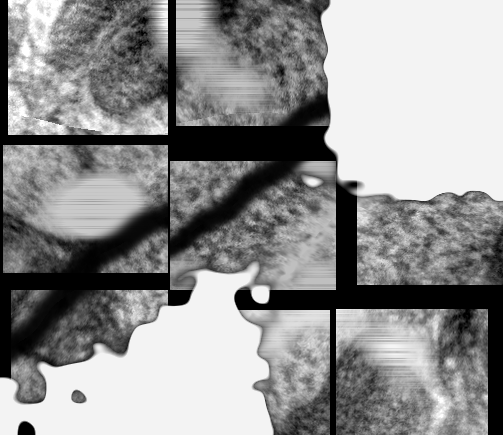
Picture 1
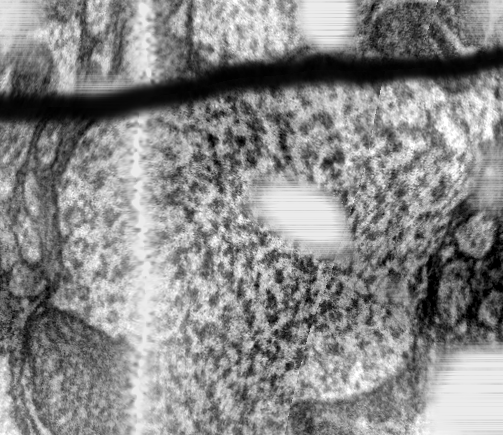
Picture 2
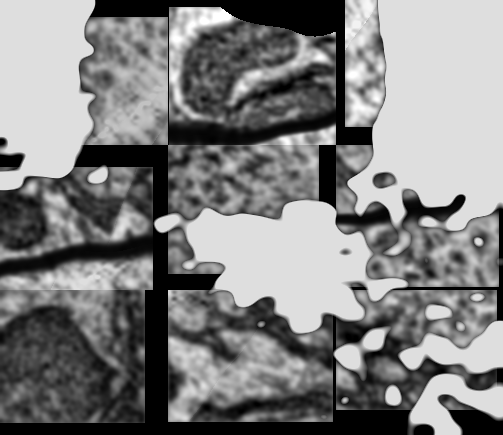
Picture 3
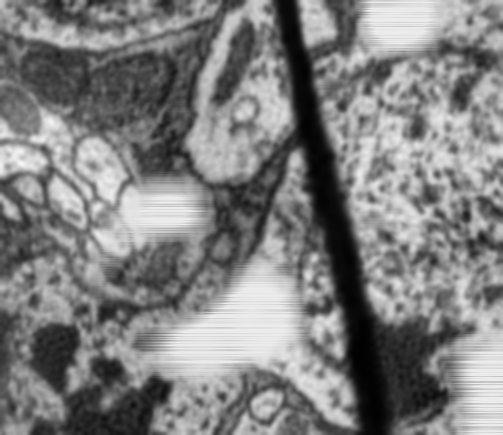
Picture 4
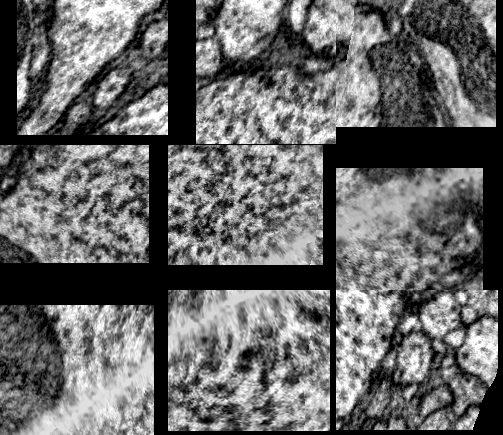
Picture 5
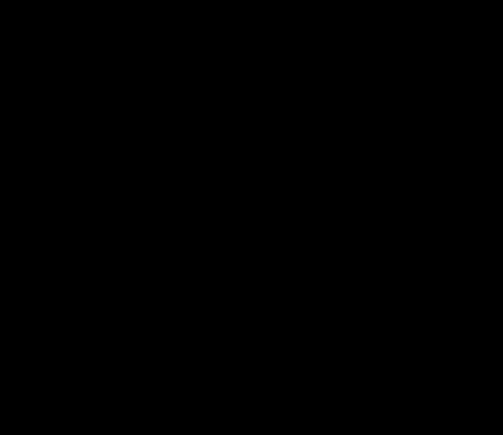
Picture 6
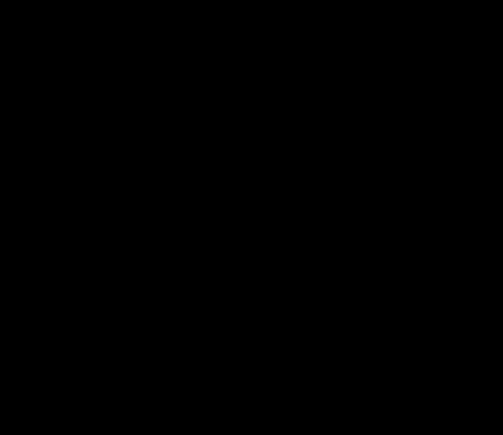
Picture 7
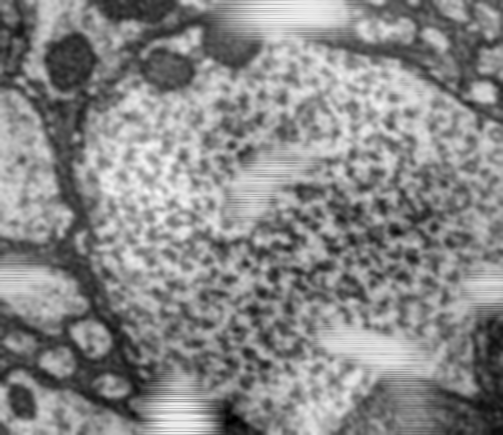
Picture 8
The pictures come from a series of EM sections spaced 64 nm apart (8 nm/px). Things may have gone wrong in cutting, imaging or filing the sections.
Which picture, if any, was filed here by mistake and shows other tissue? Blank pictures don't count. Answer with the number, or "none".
4

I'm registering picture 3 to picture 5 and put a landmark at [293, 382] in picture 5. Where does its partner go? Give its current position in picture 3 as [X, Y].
[416, 259]

